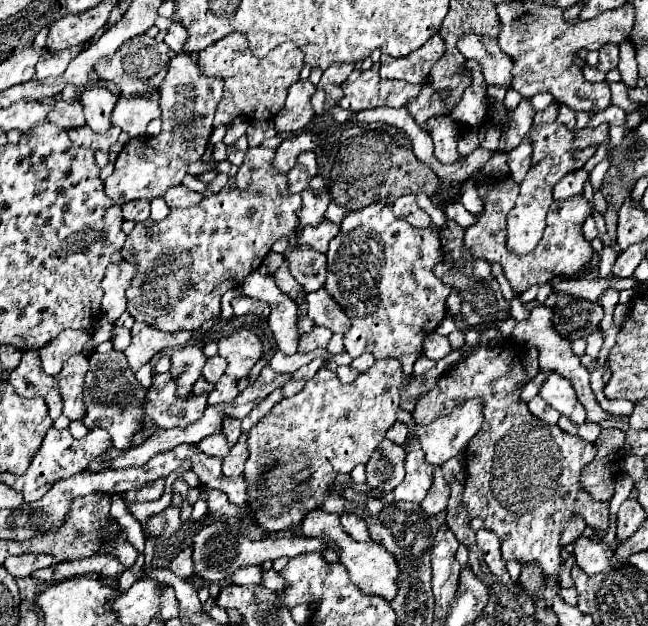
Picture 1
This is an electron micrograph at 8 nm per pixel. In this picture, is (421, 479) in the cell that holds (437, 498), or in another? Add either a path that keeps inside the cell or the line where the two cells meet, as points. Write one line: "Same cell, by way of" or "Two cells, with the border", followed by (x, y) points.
Two cells, with the border (420, 505), (423, 502), (423, 499), (425, 499), (425, 497), (427, 496), (429, 489), (431, 488), (434, 466)

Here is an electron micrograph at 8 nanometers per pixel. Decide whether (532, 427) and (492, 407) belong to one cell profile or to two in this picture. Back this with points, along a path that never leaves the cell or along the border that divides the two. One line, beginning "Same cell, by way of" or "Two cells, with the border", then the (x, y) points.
Same cell, by way of (504, 407)

